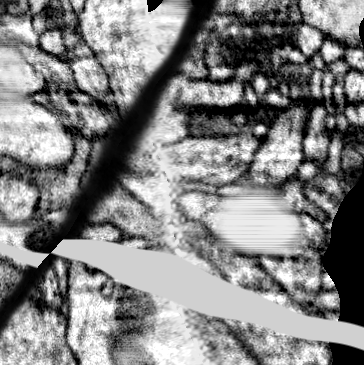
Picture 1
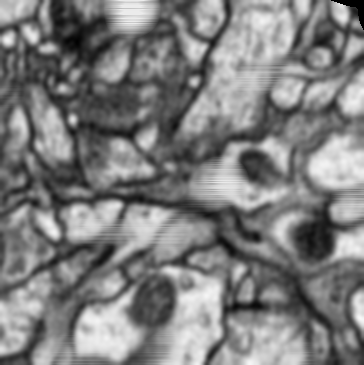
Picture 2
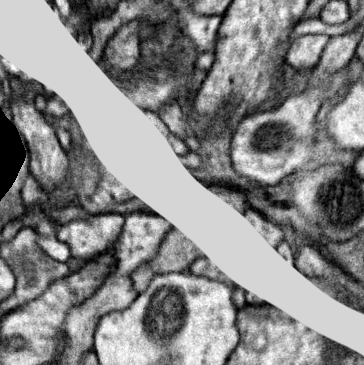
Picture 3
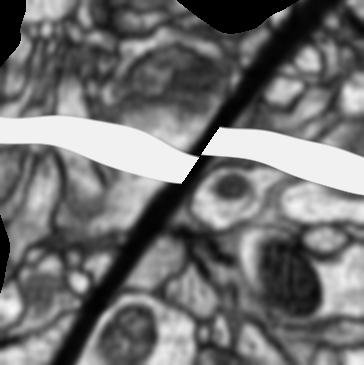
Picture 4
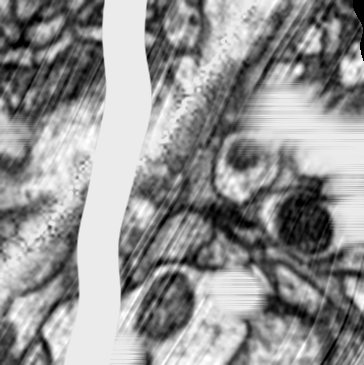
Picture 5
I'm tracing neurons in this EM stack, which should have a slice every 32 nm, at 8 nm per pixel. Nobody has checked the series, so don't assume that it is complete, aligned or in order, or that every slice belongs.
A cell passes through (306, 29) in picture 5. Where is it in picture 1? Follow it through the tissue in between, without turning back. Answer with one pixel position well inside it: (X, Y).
(51, 42)

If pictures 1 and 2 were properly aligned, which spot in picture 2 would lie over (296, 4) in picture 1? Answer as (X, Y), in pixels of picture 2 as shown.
(44, 0)

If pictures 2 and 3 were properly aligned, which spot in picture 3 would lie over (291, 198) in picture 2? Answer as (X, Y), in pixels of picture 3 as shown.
(319, 159)

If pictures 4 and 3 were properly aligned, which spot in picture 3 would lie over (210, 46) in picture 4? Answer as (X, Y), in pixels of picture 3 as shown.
(160, 9)

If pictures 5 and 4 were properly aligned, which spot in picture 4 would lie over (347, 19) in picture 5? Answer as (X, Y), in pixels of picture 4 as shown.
(346, 46)

